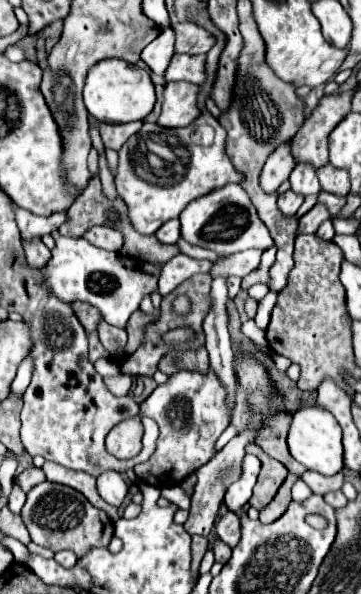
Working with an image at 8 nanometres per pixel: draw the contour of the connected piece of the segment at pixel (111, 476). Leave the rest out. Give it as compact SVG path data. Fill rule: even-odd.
M106 471L98 477L98 493L110 505L120 507L128 495L128 485L120 473Z

